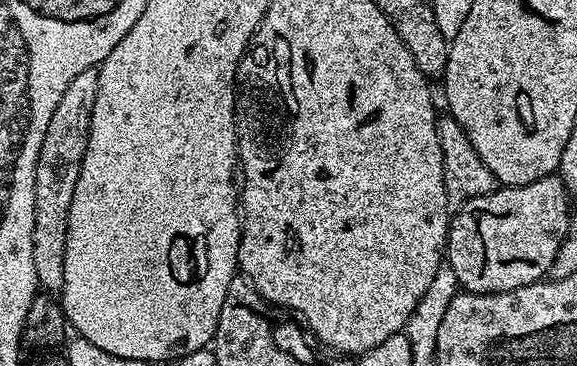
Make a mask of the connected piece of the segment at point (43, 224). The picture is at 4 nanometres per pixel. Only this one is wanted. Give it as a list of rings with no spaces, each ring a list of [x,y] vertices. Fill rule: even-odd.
[[[92,67],[75,81],[69,83],[63,101],[55,109],[39,149],[37,168],[35,169],[35,233],[33,234],[33,252],[35,253],[35,271],[37,282],[46,292],[60,292],[63,285],[63,257],[67,241],[67,225],[71,201],[75,197],[75,185],[83,165],[85,150],[89,148],[89,130],[95,105],[95,93],[99,89],[98,68]]]

